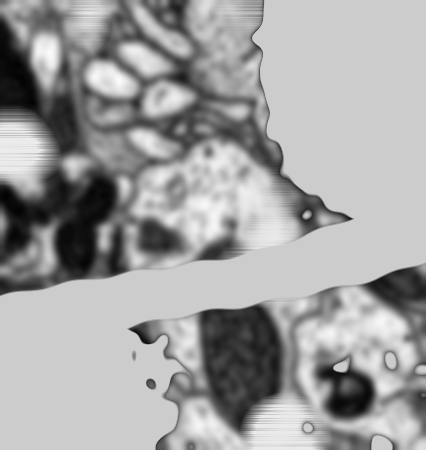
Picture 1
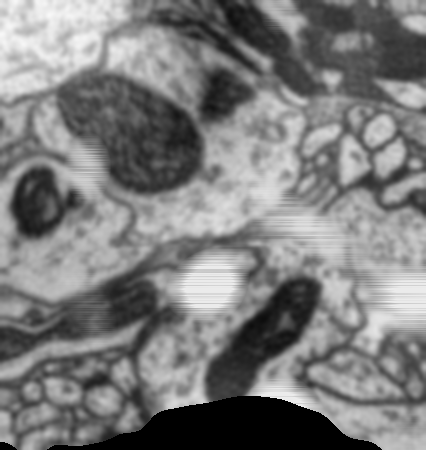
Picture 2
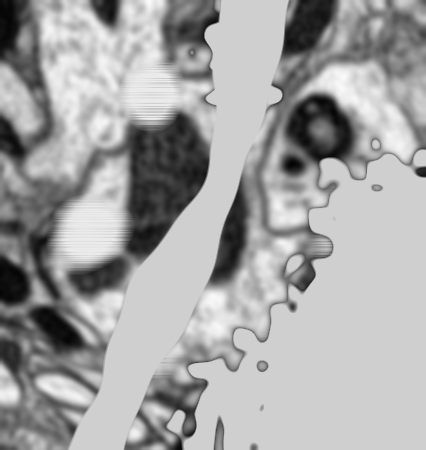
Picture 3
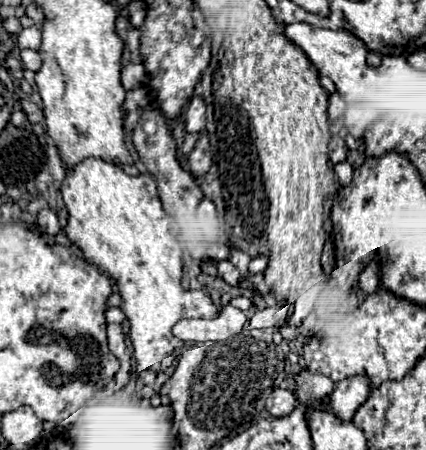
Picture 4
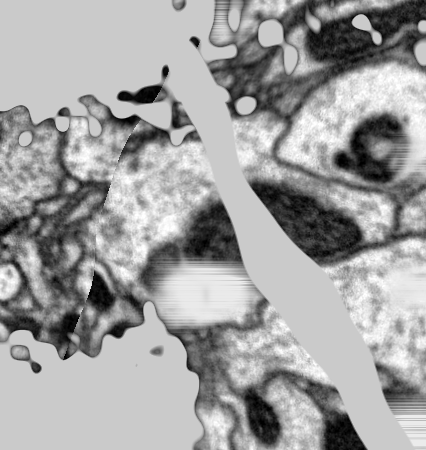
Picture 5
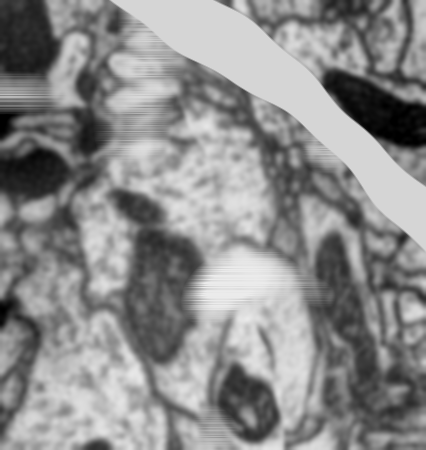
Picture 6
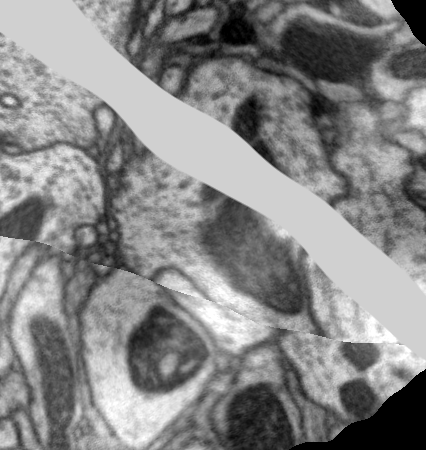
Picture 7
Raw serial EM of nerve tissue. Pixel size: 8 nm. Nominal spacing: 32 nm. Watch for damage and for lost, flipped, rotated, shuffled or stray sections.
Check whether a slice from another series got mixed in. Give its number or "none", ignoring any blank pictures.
4

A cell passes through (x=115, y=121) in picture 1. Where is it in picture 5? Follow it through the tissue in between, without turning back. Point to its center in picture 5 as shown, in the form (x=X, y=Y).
(x=22, y=303)

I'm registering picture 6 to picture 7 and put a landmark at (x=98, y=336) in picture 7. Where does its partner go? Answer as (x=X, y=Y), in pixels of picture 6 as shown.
(x=287, y=304)

